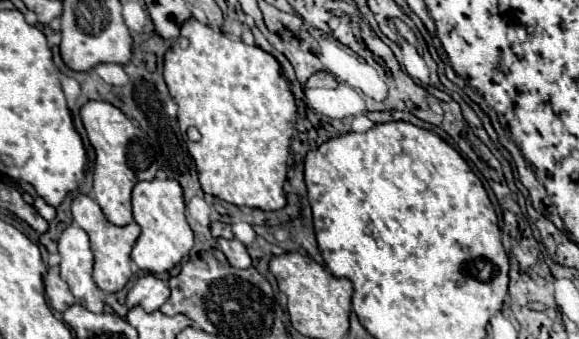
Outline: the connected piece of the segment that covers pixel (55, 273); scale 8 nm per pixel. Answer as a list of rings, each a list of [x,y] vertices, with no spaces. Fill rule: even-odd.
[[[51,267],[45,279],[45,295],[51,303],[51,307],[59,313],[63,313],[65,309],[69,309],[75,299],[71,297],[71,291],[67,287],[67,283],[59,277],[59,267]]]

